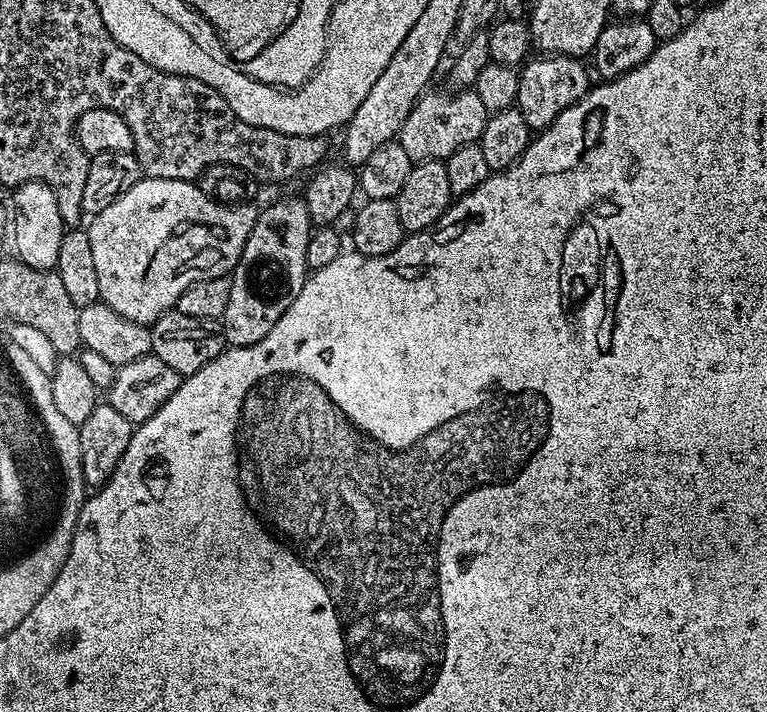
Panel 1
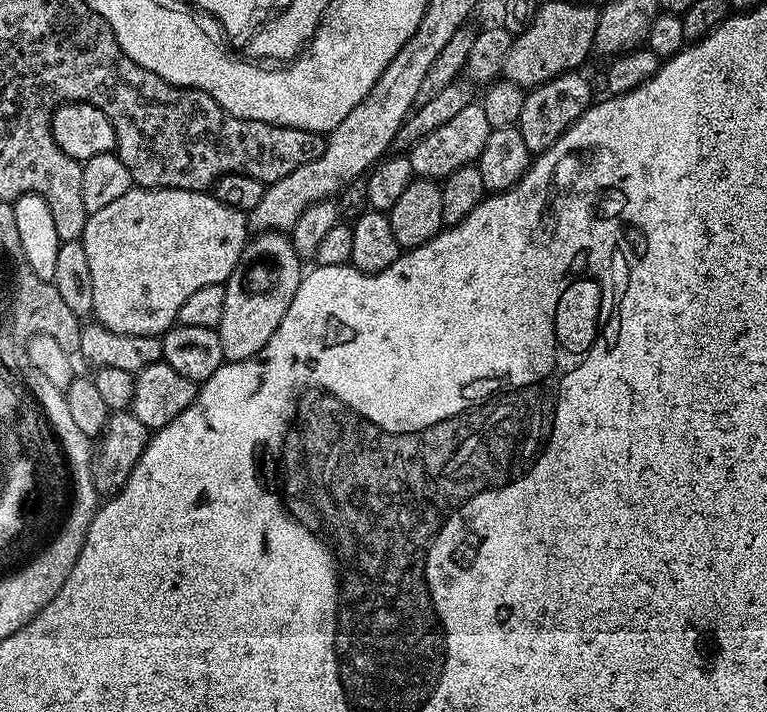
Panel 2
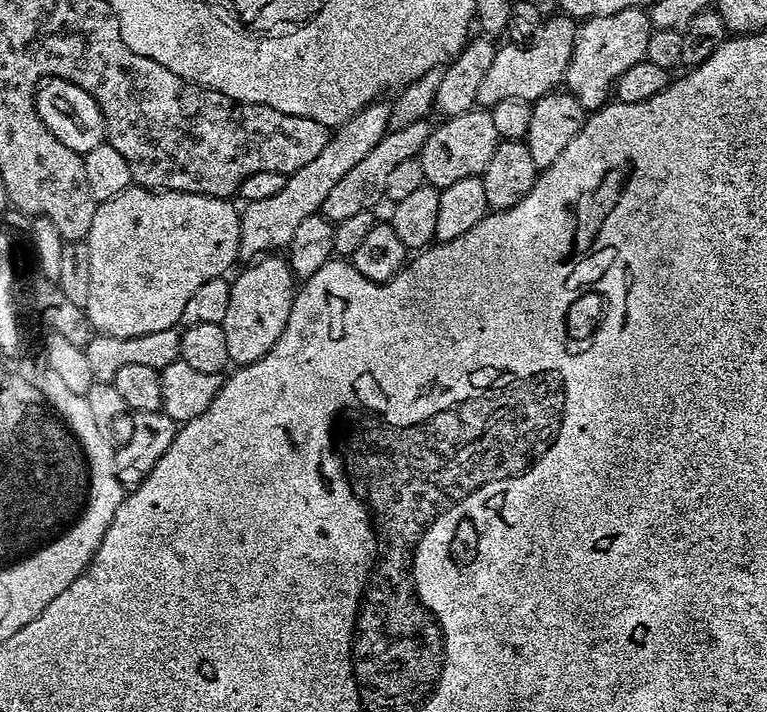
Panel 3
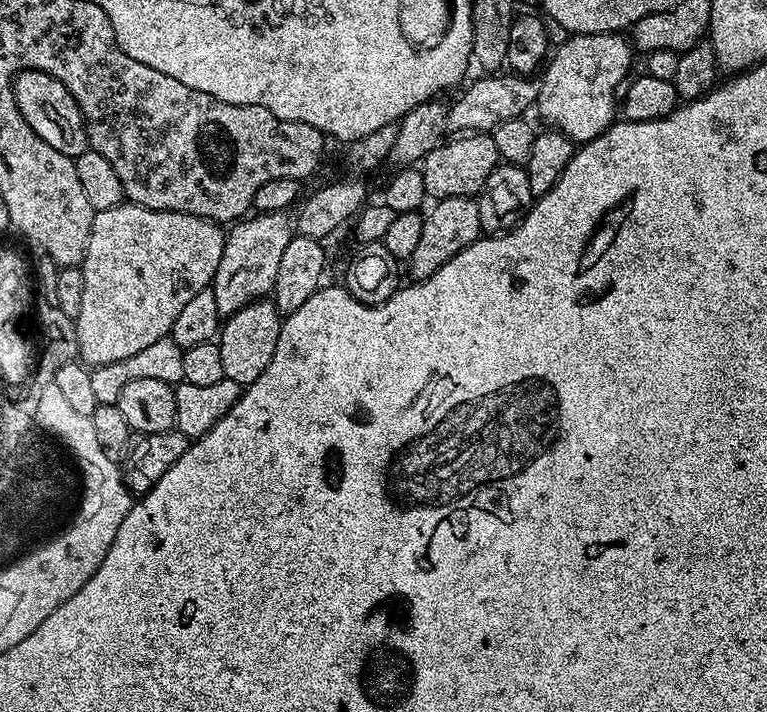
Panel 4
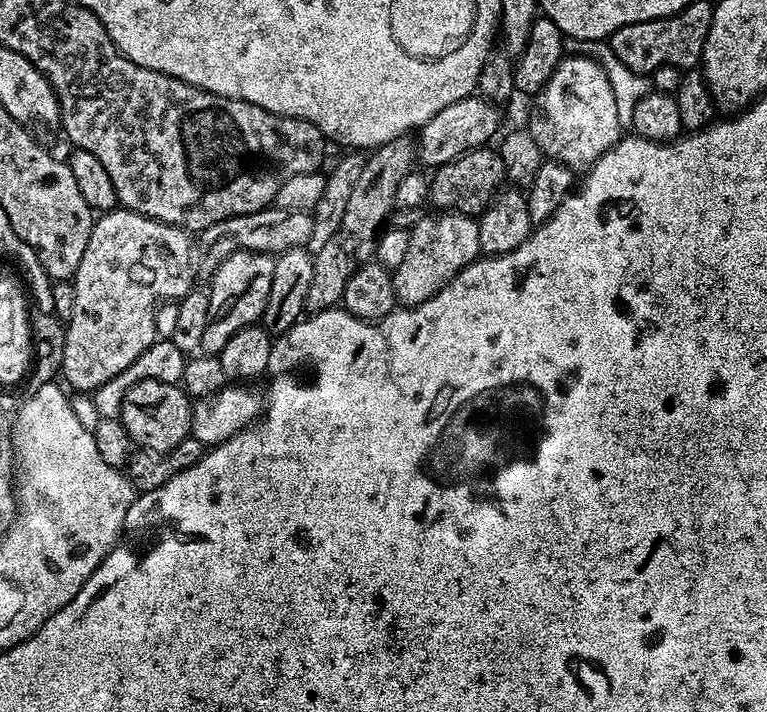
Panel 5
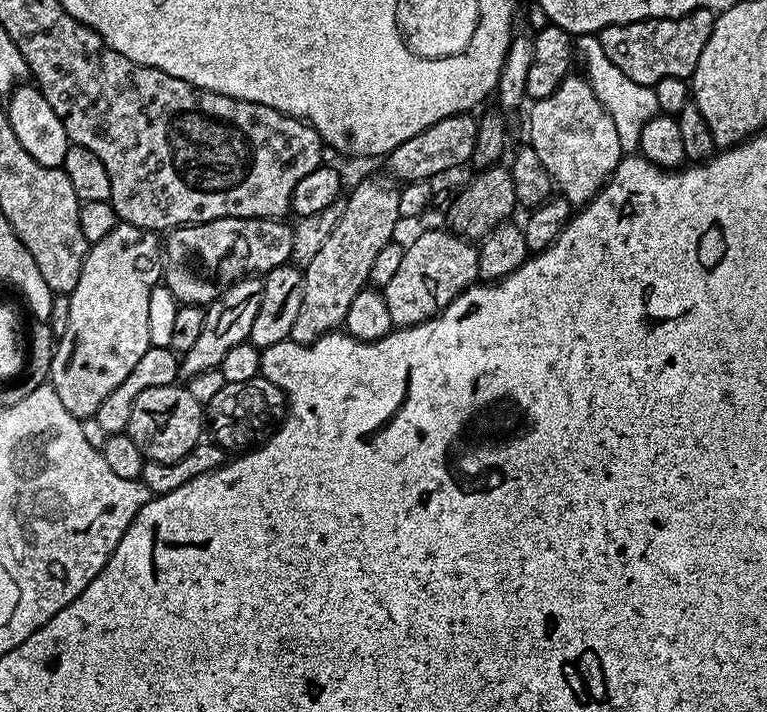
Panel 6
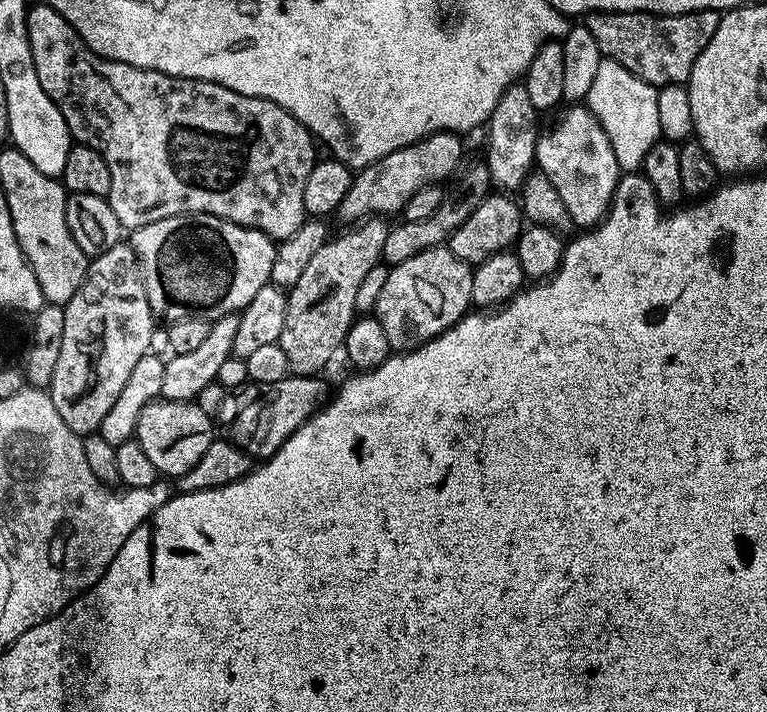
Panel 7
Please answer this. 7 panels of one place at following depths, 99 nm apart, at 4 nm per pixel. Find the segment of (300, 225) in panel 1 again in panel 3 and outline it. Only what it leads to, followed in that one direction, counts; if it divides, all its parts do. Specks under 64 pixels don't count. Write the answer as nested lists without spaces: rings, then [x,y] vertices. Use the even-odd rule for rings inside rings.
[[[265,254],[249,264],[237,280],[231,281],[230,306],[226,306],[222,325],[226,354],[236,366],[253,364],[278,342],[282,330],[286,330],[294,295],[294,277],[283,255]]]

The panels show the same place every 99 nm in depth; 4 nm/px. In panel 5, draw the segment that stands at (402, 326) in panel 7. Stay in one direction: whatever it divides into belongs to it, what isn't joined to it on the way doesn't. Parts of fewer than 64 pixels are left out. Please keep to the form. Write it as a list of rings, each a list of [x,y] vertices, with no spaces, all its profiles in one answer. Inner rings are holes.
[[[436,210],[426,214],[410,230],[410,247],[402,266],[392,272],[396,299],[401,305],[411,306],[426,302],[438,290],[442,290],[466,266],[481,255],[478,242],[479,219],[451,210]]]

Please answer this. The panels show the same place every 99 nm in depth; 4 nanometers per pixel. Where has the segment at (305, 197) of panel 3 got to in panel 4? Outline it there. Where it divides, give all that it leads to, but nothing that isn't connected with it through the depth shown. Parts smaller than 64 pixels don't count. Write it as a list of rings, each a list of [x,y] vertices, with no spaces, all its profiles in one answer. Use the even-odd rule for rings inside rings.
[[[288,212],[252,214],[231,227],[224,238],[222,262],[218,262],[218,270],[210,285],[218,301],[218,310],[224,318],[271,293],[278,278],[278,262],[282,262],[282,253],[294,235],[294,220]]]

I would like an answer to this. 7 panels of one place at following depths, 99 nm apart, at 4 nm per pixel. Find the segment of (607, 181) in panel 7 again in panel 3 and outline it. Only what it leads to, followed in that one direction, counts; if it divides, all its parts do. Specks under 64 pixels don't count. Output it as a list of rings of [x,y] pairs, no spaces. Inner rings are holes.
[[[627,8],[618,14],[595,16],[583,21],[576,30],[574,50],[564,71],[563,87],[583,109],[603,108],[616,80],[622,78],[630,66],[645,59],[646,46],[650,46],[653,31],[648,13],[643,8]]]

